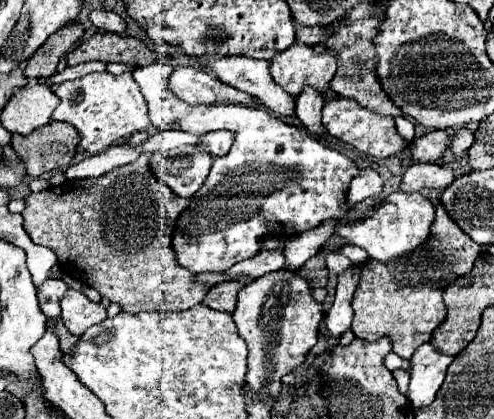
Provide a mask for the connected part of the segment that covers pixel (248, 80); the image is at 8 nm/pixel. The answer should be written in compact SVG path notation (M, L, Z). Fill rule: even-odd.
M190 56L190 60L196 62L196 64L202 64L210 72L214 72L214 76L218 80L238 88L246 94L256 96L262 104L266 104L268 110L272 110L276 114L282 114L282 116L292 116L294 114L294 98L290 94L286 94L278 84L274 84L266 60L254 60L254 58L246 58L246 56L222 56L222 58L210 58L210 60Z

